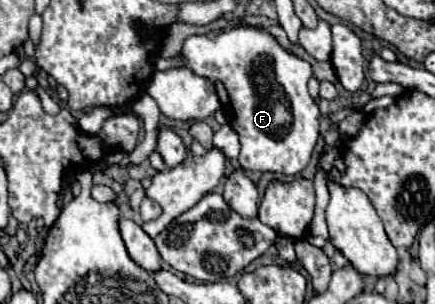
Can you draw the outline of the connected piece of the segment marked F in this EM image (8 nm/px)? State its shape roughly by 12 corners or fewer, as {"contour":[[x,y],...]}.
{"contour":[[259,27],[189,37],[239,163],[299,175],[319,137],[313,69]]}

